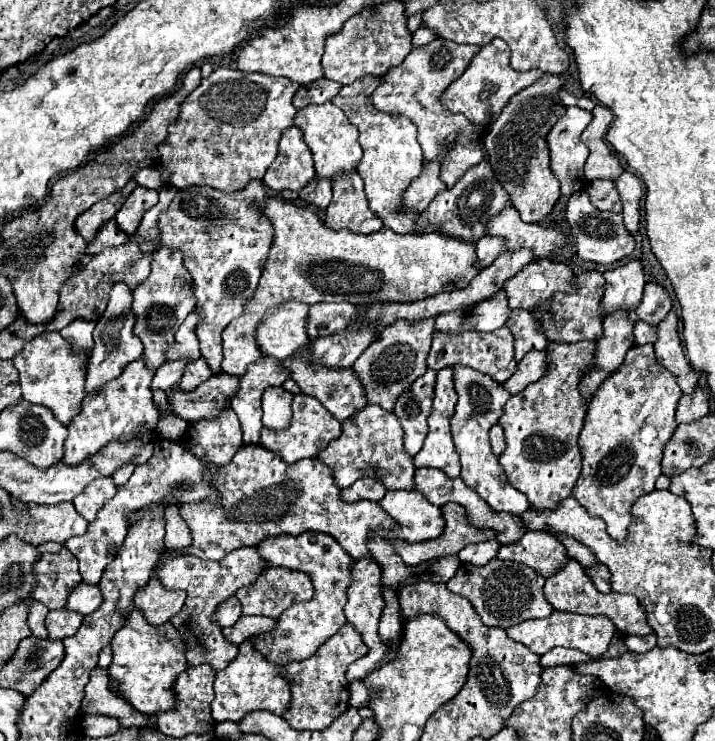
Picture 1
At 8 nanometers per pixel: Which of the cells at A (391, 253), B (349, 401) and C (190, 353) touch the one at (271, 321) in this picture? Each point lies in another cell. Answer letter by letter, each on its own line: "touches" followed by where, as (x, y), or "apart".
A: touches (266, 313)
B: touches (298, 347)
C: apart

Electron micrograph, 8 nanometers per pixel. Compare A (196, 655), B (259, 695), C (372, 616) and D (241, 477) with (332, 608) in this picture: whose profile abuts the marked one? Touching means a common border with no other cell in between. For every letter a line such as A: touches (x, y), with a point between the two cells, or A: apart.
A: touches (260, 556)
B: touches (263, 655)
C: touches (346, 590)
D: touches (307, 531)

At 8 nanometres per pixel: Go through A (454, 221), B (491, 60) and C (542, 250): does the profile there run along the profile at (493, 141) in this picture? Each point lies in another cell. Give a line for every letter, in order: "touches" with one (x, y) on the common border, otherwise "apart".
A: touches (498, 178)
B: touches (512, 96)
C: touches (519, 214)

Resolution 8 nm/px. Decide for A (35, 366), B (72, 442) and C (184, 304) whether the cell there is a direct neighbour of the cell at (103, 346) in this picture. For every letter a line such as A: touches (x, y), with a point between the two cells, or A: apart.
A: touches (86, 373)
B: touches (115, 377)
C: touches (135, 323)

